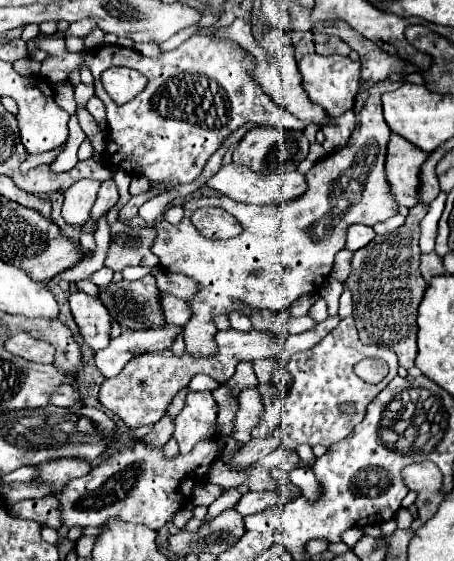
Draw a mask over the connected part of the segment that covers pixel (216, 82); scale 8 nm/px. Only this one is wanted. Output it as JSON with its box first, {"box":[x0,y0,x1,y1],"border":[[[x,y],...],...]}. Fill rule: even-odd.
{"box":[36,35,306,191],"border":[[[38,35],[36,47],[50,53],[40,67],[40,75],[52,83],[68,79],[70,71],[80,67],[82,61],[90,67],[96,95],[102,99],[108,117],[102,163],[112,161],[116,169],[122,169],[128,175],[144,175],[152,183],[164,183],[166,191],[180,183],[194,181],[224,139],[246,123],[300,133],[306,129],[304,121],[294,119],[282,107],[274,105],[274,101],[254,85],[254,79],[248,75],[250,65],[254,65],[250,55],[246,55],[244,49],[236,49],[232,43],[192,35],[174,51],[160,53],[158,57],[146,57],[136,49],[118,45],[102,45],[82,57],[80,53],[66,51],[64,39],[56,35]],[[114,65],[136,69],[148,79],[146,89],[124,105],[116,105],[100,81],[100,73]]]}

